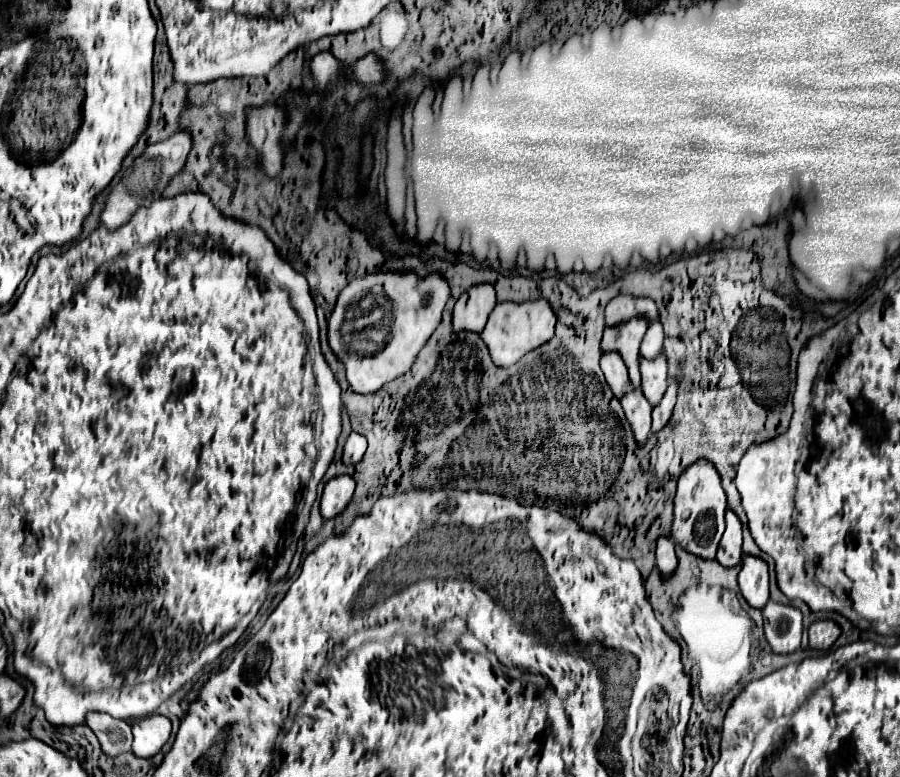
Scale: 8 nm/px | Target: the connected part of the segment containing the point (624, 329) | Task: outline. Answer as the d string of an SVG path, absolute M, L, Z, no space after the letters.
M633 317L631 321L617 325L613 329L603 331L603 339L601 339L601 353L611 353L617 351L621 355L621 359L625 361L627 369L629 369L629 377L633 381L633 389L639 389L639 345L641 339L647 331L649 323L643 321L643 317Z

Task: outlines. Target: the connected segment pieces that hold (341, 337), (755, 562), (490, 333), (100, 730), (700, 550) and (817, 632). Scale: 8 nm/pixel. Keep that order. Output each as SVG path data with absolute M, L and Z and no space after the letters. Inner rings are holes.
M415 273L365 275L353 279L339 293L327 321L327 341L335 357L345 365L347 381L355 393L375 393L411 369L417 353L441 321L447 295L449 285L443 277L429 275L419 281ZM345 311L349 319L345 319Z
M745 555L739 573L739 589L745 601L755 607L763 609L769 601L769 567L763 559Z
M545 299L525 301L525 303L497 303L489 315L485 329L481 331L481 341L487 345L491 361L497 367L511 367L525 353L551 341L551 337L555 335L555 323L557 317Z
M89 713L87 725L97 735L103 753L107 753L109 757L117 757L125 751L131 751L133 735L129 723L105 713Z
M707 461L691 465L677 483L675 495L675 521L673 521L673 539L689 553L701 559L715 559L719 541L725 531L725 491L721 487L721 477Z
M817 621L809 627L807 633L809 633L809 647L817 651L825 651L837 641L841 629L833 621Z

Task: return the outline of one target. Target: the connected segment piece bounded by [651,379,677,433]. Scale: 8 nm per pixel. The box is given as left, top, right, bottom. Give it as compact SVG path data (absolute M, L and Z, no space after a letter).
M673 379L671 383L669 383L669 389L667 389L667 393L663 395L663 399L661 399L661 403L653 409L653 425L651 425L651 433L657 433L659 429L663 429L667 423L669 423L669 419L671 419L671 411L673 411L673 405L675 405L675 397L677 397L677 381Z

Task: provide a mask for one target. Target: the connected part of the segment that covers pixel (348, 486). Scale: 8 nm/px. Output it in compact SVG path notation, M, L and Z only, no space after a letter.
M339 475L331 479L321 495L321 517L333 519L335 515L339 515L351 501L353 491L355 491L355 481L349 475Z

